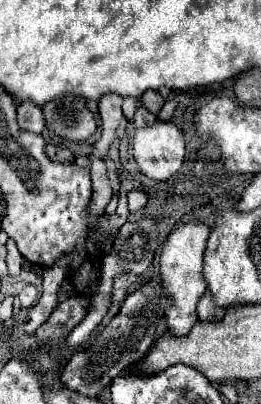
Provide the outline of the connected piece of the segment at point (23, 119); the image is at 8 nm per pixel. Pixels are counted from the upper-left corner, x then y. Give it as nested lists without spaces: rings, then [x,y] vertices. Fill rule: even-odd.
[[[22,103],[18,107],[18,123],[24,131],[30,133],[42,133],[44,129],[44,113],[40,111],[40,107],[32,105],[32,103]]]

